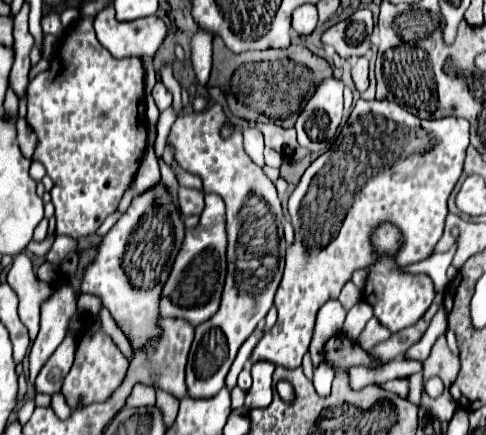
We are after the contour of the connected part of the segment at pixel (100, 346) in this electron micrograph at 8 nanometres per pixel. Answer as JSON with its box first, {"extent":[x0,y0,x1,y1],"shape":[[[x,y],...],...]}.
{"extent":[62,332,128,408],"shape":[[[96,332],[94,336],[82,336],[76,348],[74,366],[64,378],[62,394],[66,396],[70,408],[76,408],[76,404],[92,404],[96,400],[102,402],[106,400],[106,388],[118,388],[120,382],[124,380],[126,370],[128,370],[128,360],[104,332]]]}

